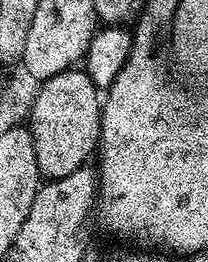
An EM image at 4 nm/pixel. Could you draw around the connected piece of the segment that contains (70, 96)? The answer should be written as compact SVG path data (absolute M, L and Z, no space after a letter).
M73 67L40 82L40 90L34 99L30 116L30 130L33 137L34 155L37 159L37 171L41 178L57 181L89 164L88 156L97 152L100 143L100 111L102 93L93 84L83 68Z

